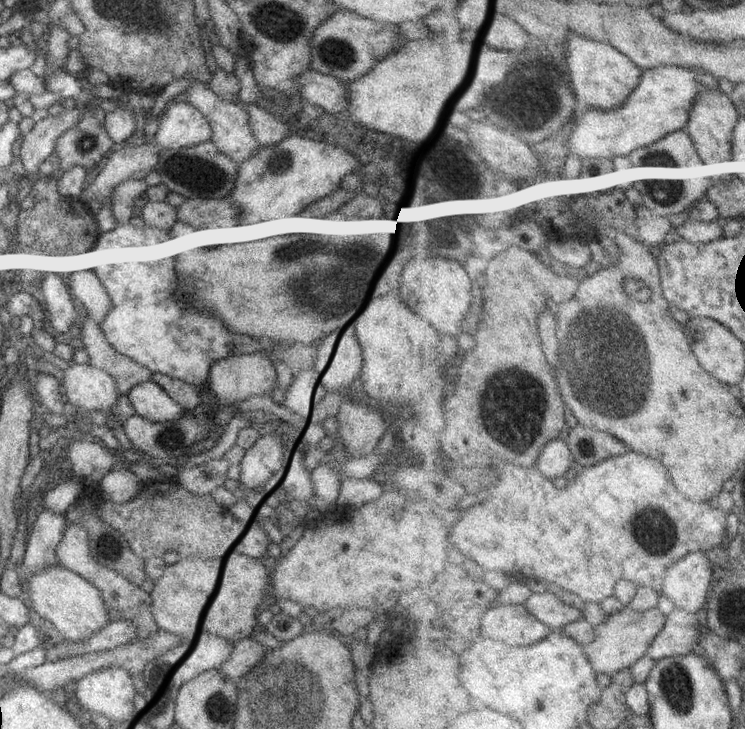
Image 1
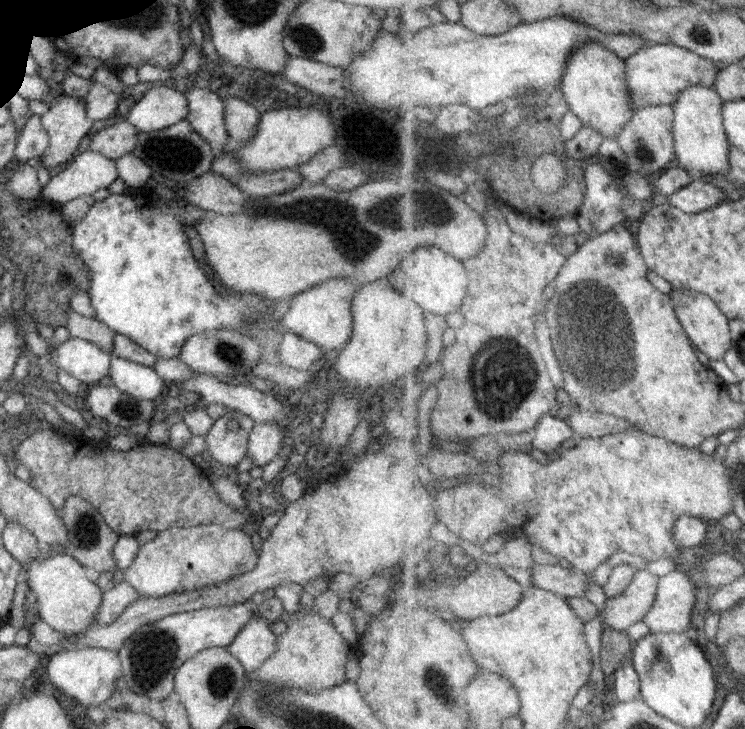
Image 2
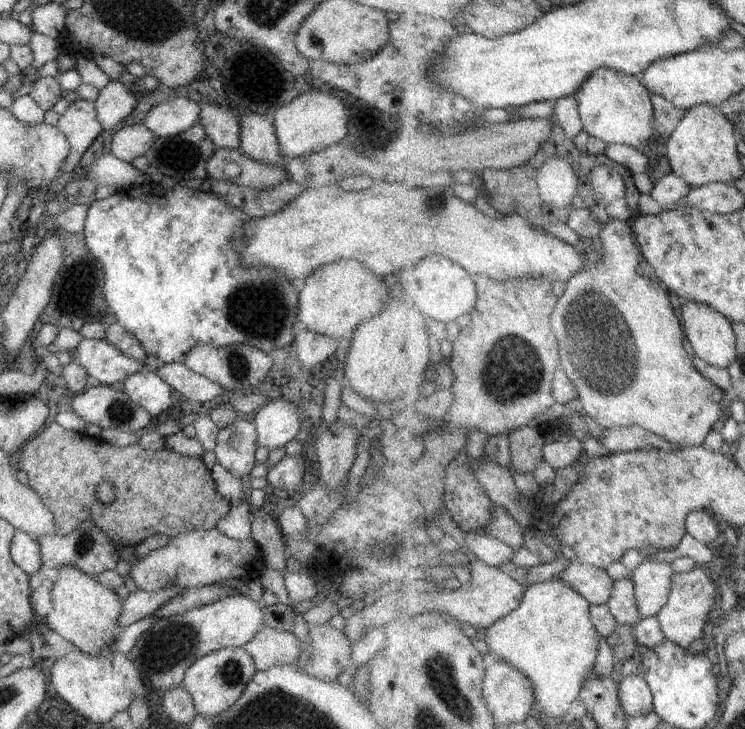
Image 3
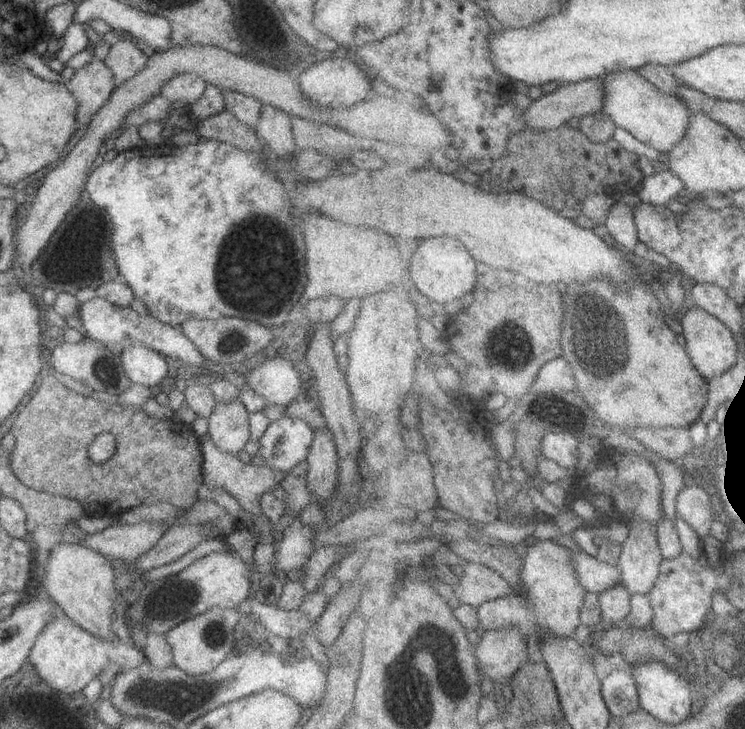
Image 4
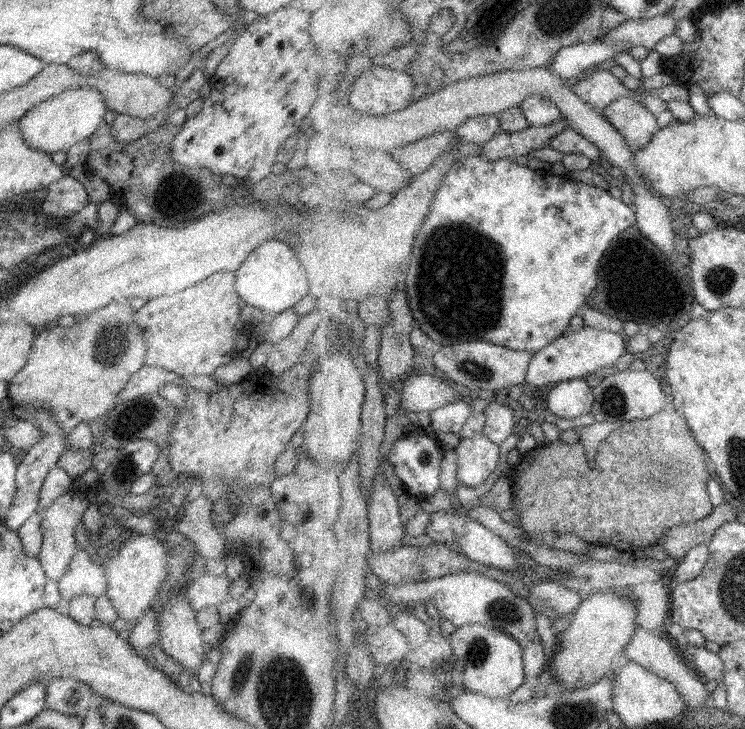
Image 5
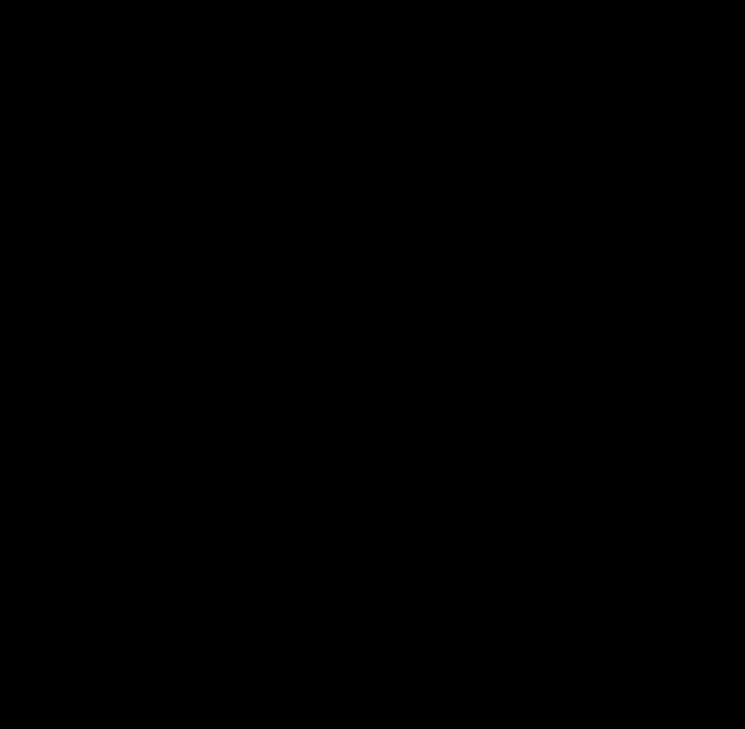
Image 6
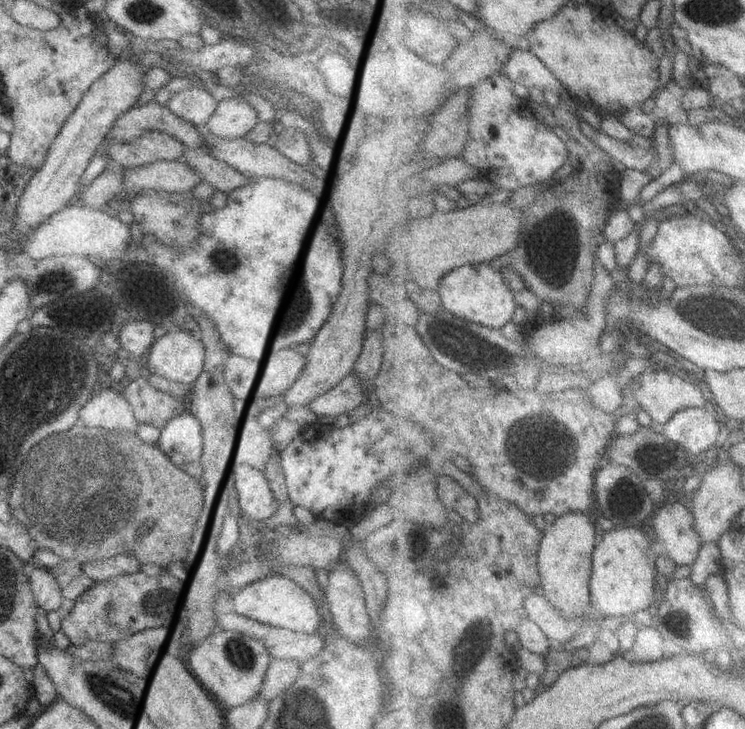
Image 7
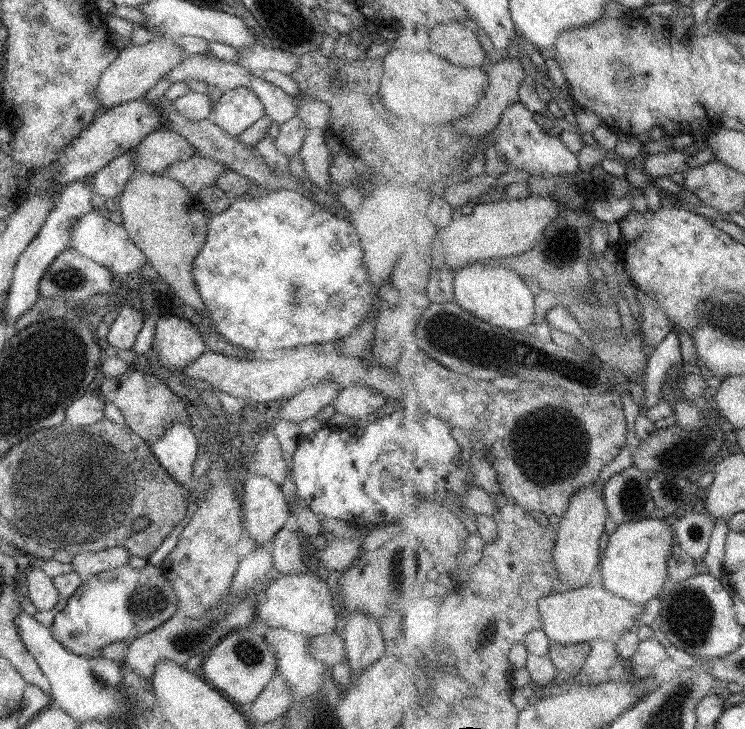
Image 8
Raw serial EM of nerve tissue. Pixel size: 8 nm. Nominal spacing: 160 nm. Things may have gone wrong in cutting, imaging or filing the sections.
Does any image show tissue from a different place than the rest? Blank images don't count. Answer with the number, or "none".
none

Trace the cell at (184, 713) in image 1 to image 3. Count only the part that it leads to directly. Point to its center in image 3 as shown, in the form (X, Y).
(216, 681)

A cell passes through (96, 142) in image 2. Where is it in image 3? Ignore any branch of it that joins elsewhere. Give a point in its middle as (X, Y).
(130, 141)

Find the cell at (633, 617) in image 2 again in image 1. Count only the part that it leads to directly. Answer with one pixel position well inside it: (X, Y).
(624, 638)

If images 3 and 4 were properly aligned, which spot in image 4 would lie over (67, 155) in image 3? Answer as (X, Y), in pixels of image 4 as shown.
(67, 112)

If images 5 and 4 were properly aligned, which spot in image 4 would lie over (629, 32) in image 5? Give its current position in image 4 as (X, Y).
(112, 3)

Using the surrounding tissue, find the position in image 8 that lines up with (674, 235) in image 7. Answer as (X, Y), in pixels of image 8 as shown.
(678, 236)

